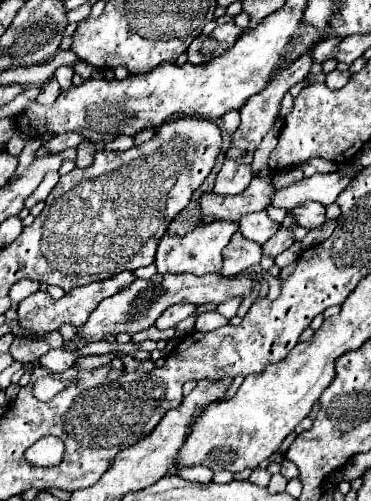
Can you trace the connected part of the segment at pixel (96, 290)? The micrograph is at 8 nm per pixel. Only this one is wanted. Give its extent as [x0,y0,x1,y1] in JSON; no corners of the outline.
[17,271,135,333]

